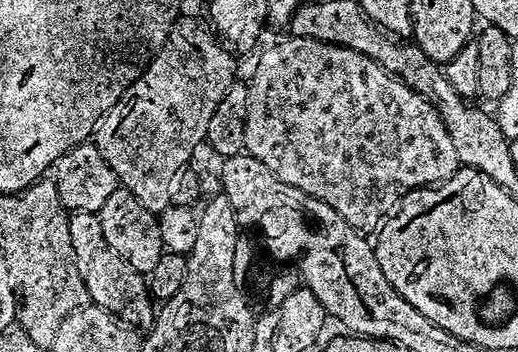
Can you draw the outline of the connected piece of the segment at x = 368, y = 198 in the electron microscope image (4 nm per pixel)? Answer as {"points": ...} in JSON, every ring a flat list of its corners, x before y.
{"points":[[291,36,290,41,282,41,271,49,261,50,262,58,254,69,254,82,249,82,250,106,248,107,248,119,244,127,244,139,246,140,245,152,252,154,272,175,276,175,284,183,292,183,292,187,300,187,308,195,328,203,353,229,363,235,373,234,381,230,386,224,387,217,398,208,402,198,407,197,414,189,424,189,427,185,436,185,440,181,448,180,460,167,456,146,452,143,452,135,448,135,445,123,440,115,416,91,412,91,399,77,393,77,384,67,380,67,372,59,368,59,363,53,357,53,346,49,343,45,329,45,326,41,313,41,307,37]]}

